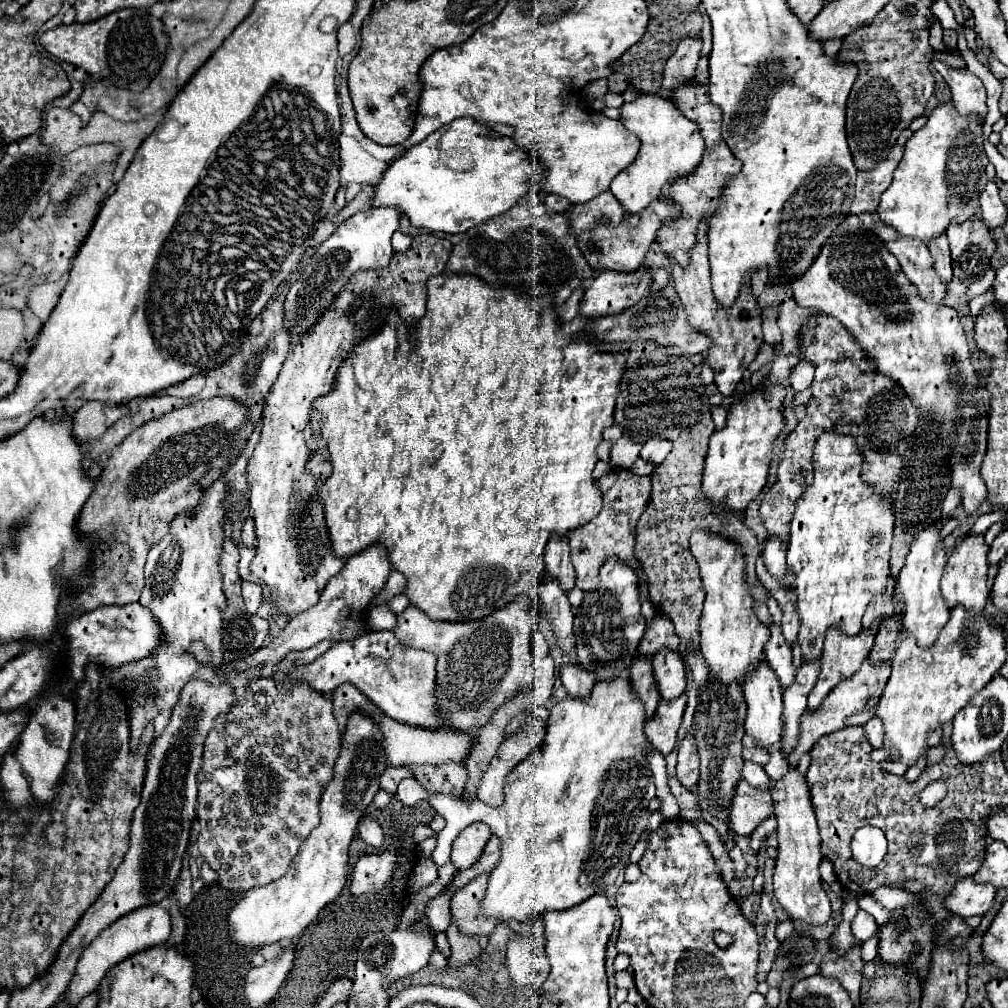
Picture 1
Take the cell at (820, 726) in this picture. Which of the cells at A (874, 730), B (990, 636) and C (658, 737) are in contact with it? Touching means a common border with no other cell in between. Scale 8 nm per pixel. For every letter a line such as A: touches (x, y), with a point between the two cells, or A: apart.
A: touches (869, 720)
B: touches (884, 688)
C: apart

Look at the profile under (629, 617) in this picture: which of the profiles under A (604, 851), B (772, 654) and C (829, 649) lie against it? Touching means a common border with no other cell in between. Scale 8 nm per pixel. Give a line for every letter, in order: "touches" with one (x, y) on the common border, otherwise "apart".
A: touches (612, 678)
B: apart
C: apart

